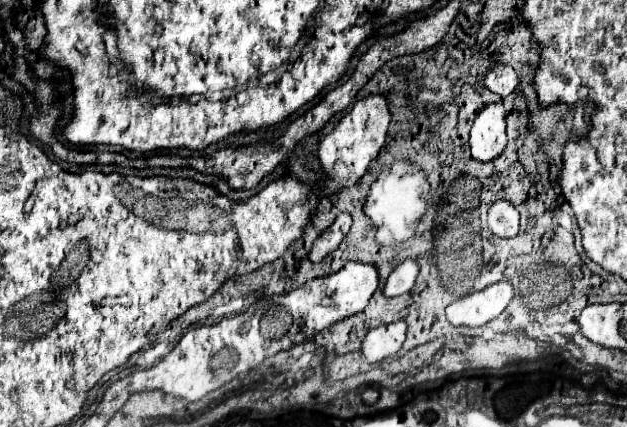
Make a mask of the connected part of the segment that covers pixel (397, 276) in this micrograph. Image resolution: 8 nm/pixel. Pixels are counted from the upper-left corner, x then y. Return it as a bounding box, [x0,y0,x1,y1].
[383,260,417,296]

